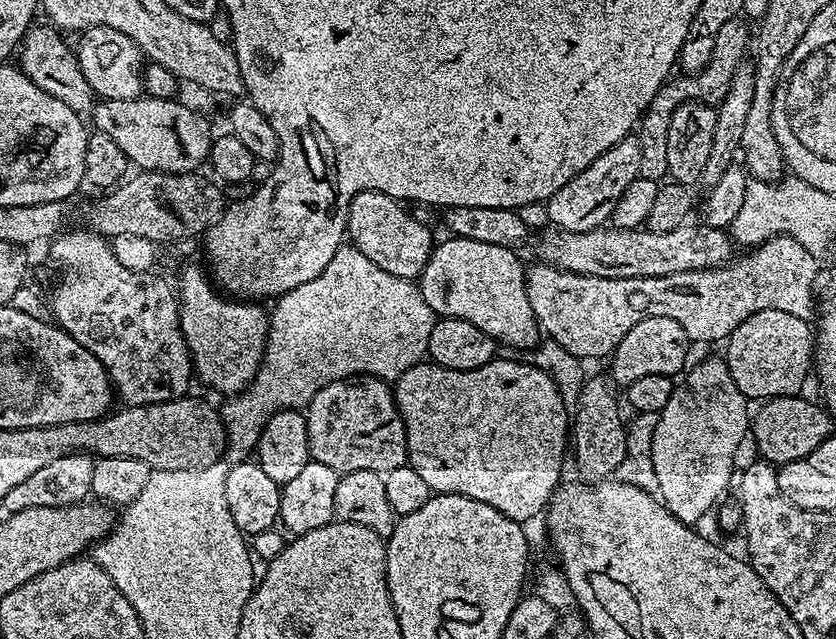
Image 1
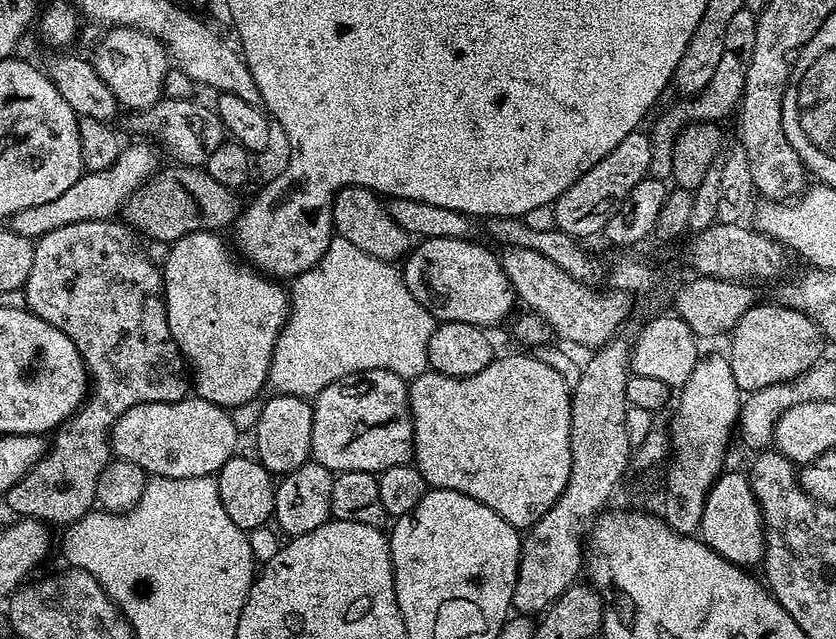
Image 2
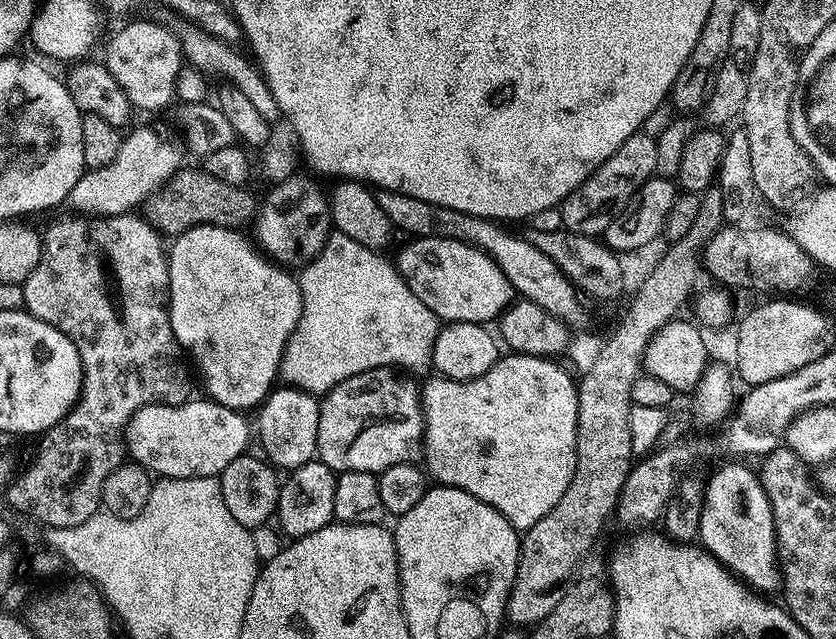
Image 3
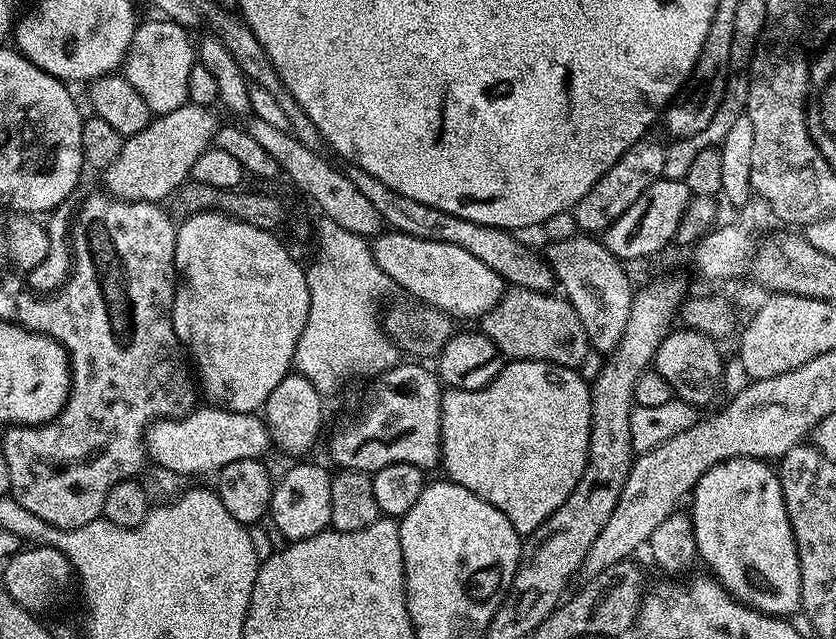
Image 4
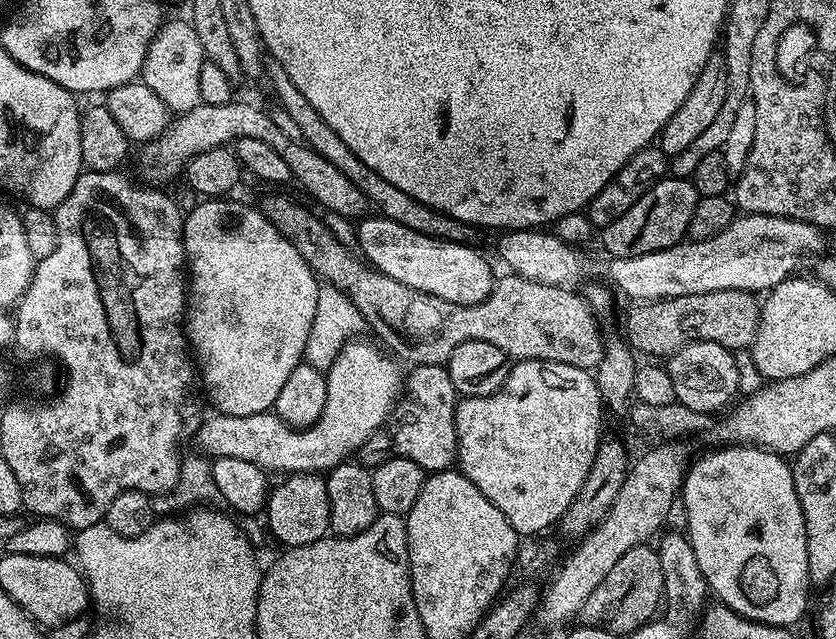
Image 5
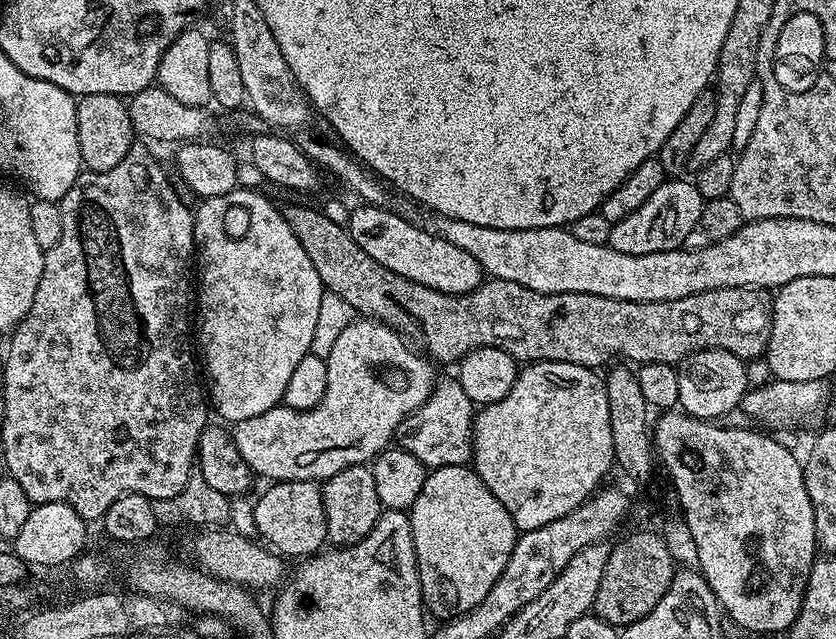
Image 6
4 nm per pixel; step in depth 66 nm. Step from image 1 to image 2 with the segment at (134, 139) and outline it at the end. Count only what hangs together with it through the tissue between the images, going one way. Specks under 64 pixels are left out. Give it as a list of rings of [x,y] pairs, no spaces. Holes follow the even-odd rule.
[[[162,98],[153,108],[137,111],[133,116],[136,116],[132,120],[134,131],[157,145],[164,144],[165,150],[176,159],[173,161],[184,166],[207,165],[210,154],[226,142],[224,123],[216,117],[215,111],[211,107],[199,108],[192,100]]]

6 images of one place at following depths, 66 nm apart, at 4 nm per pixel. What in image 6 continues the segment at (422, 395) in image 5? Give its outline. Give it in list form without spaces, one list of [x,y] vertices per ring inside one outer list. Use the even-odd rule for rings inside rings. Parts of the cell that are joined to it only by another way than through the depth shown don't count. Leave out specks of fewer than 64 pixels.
[[[437,379],[432,393],[422,402],[422,406],[411,412],[402,423],[398,433],[399,447],[405,448],[418,462],[422,462],[425,468],[441,468],[442,466],[467,465],[472,458],[472,422],[474,419],[474,405],[470,398],[466,398],[466,390],[462,390],[459,379]]]

